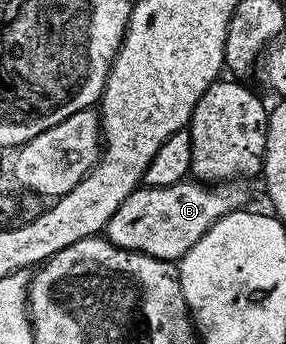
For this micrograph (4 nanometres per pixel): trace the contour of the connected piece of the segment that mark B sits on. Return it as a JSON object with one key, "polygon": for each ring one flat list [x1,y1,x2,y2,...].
{"polygon":[[194,179,178,181,169,187,148,189,140,187,113,211,105,236,117,247,144,253,162,261,178,262,221,219,230,213,240,212,247,201,246,184,238,180,203,184]]}

